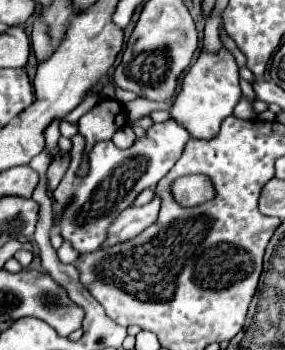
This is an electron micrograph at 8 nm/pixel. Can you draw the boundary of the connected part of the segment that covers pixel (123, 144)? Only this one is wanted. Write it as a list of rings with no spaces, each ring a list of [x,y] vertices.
[[[124,127],[124,129],[120,129],[120,131],[112,137],[112,141],[114,141],[120,149],[128,149],[128,147],[136,141],[136,135],[134,135],[132,127]]]

